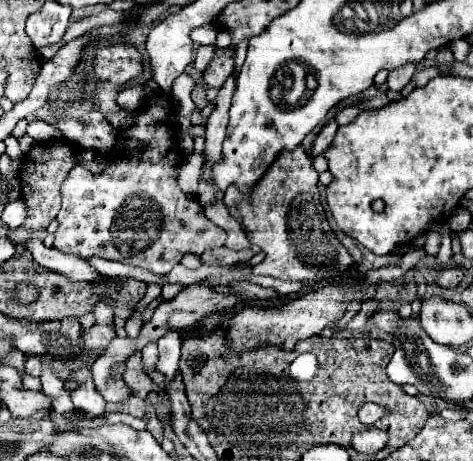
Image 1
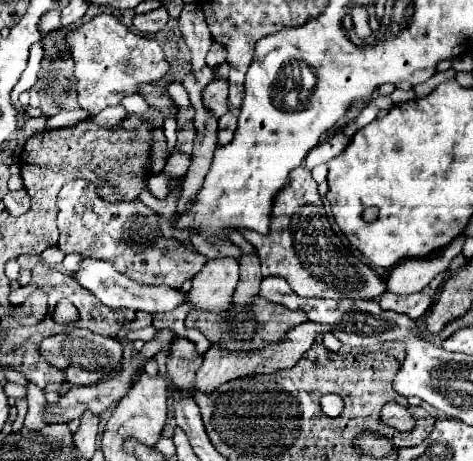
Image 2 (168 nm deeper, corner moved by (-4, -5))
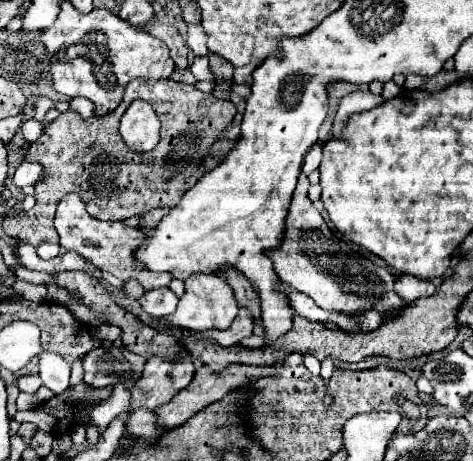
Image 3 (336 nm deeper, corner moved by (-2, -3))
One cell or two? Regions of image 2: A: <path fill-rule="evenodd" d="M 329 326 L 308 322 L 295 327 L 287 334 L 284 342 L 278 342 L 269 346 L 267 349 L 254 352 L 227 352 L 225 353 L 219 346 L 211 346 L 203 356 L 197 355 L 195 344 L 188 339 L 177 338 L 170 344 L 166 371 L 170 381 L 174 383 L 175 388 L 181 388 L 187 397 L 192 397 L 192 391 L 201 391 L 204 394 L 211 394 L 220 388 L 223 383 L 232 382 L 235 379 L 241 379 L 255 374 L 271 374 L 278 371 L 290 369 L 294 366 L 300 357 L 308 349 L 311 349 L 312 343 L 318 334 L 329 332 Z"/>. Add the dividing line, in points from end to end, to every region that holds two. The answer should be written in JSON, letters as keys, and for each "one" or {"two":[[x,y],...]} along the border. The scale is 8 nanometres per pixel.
{"A":{"two":[[203,356],[195,371],[194,381],[190,388],[182,389]]}}

